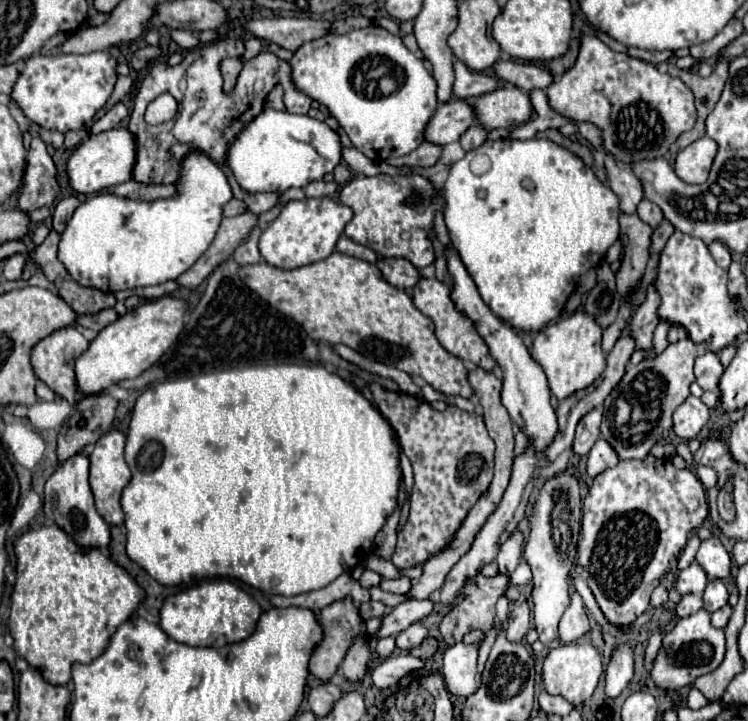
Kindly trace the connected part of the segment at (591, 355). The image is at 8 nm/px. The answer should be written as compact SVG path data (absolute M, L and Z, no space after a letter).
M576 311L570 317L548 325L534 337L530 353L542 365L548 377L548 387L556 395L556 399L564 399L580 389L586 389L588 385L594 383L594 379L600 377L600 373L606 367L600 341L602 341L602 327L586 311Z

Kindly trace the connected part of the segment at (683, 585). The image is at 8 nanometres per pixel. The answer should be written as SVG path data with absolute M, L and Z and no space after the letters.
M692 563L690 567L686 567L686 569L682 569L678 573L678 577L676 577L676 591L680 595L686 595L686 593L702 595L706 583L708 583L708 577L706 577L704 569L698 563Z

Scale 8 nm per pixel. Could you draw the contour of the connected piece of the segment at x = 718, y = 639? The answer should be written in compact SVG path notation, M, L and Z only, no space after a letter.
M700 609L696 615L688 615L676 623L676 627L664 637L662 647L654 659L650 669L652 681L664 691L678 691L686 685L692 685L700 675L712 673L722 661L726 653L724 629L716 629L710 623L710 613Z

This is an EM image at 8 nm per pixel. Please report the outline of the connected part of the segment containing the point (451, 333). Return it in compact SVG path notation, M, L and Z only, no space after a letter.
M422 277L420 283L416 283L416 287L412 287L412 301L414 301L414 305L416 305L418 311L422 311L426 317L432 319L436 337L438 337L440 345L442 345L448 353L452 353L452 355L456 355L456 357L460 357L460 359L472 361L474 365L478 365L478 367L482 367L482 369L486 369L486 371L492 371L492 369L494 369L494 359L492 359L492 355L490 355L486 343L484 343L482 337L476 333L472 321L470 321L464 313L460 313L460 311L454 307L454 303L452 303L452 299L450 299L450 287L448 287L448 285L440 283L440 281L434 279L434 277Z

